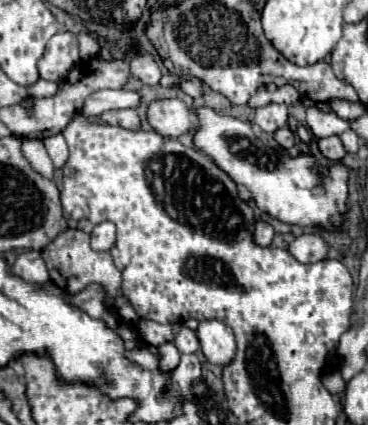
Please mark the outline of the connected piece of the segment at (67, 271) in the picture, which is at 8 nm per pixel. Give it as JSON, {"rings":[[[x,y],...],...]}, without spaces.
{"rings":[[[67,228],[49,246],[43,248],[41,256],[43,256],[43,260],[45,260],[47,268],[49,268],[51,282],[57,288],[61,288],[63,292],[77,294],[85,286],[97,282],[97,284],[105,286],[107,296],[109,296],[109,304],[113,304],[113,298],[121,290],[121,272],[115,268],[115,264],[111,260],[111,254],[109,252],[95,252],[95,250],[91,250],[89,234],[85,234],[83,230],[71,230],[71,228]]]}

